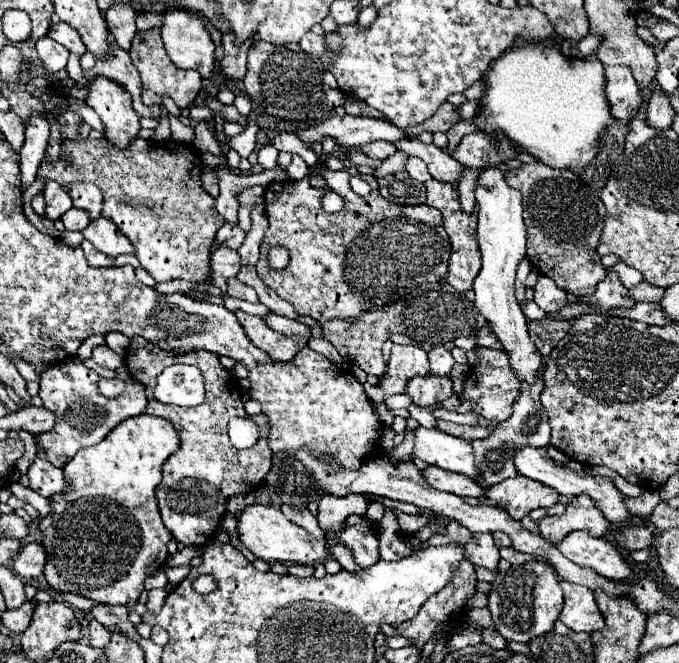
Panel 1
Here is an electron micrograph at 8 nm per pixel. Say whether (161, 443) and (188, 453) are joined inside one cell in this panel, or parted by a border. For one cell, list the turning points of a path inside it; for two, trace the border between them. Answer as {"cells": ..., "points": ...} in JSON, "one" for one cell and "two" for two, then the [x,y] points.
{"cells":"two","points":[[144,414],[163,417],[166,421],[170,421],[178,432],[180,440],[180,448],[175,453],[172,453],[163,464],[163,477],[159,485]]}

